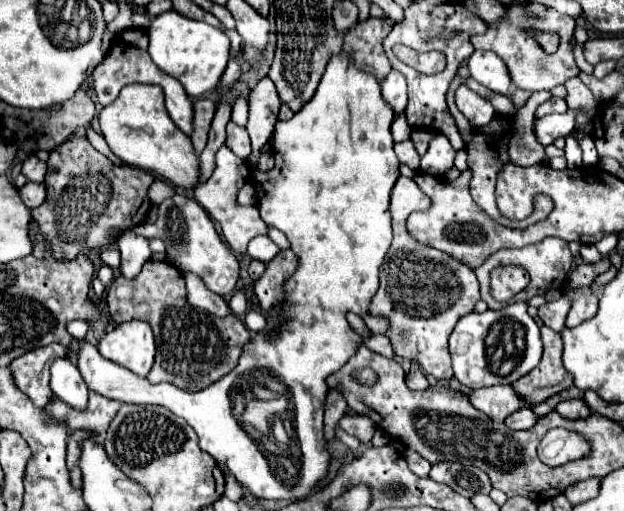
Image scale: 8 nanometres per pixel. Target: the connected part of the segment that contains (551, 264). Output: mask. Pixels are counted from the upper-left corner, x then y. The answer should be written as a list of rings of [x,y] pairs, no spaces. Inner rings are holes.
[[[547,237],[541,242],[523,248],[501,249],[488,257],[478,269],[474,269],[474,273],[476,273],[476,277],[478,277],[478,283],[480,283],[480,299],[486,301],[488,309],[494,309],[494,311],[496,311],[496,309],[506,307],[508,303],[512,305],[512,303],[518,303],[518,301],[528,301],[528,299],[536,297],[536,295],[544,295],[546,291],[551,289],[560,290],[565,285],[568,273],[570,273],[570,269],[572,269],[572,261],[574,261],[574,257],[572,253],[570,253],[570,249],[568,249],[568,243],[556,237]],[[498,265],[520,265],[520,267],[524,267],[524,269],[530,273],[530,283],[528,283],[528,287],[522,289],[518,295],[514,295],[508,303],[496,303],[496,301],[490,297],[490,291],[488,291],[488,289],[490,289],[490,271],[492,271],[494,267],[498,267]]]

